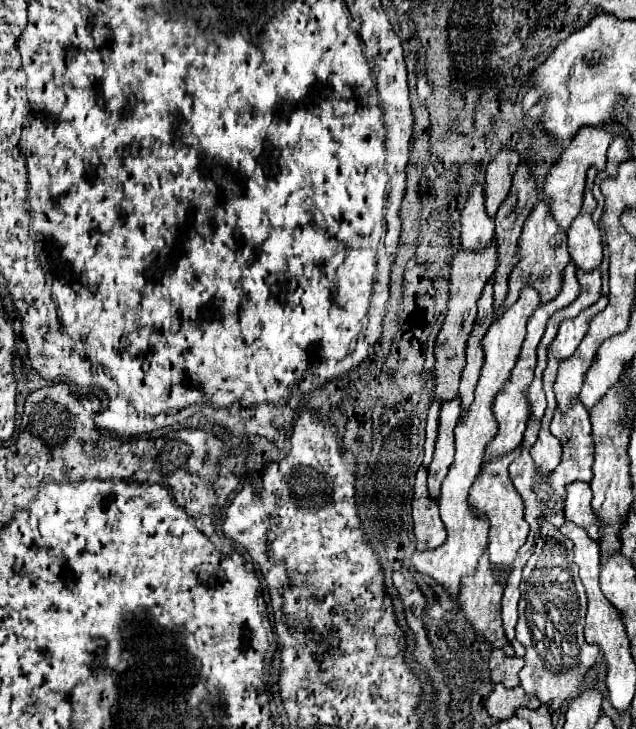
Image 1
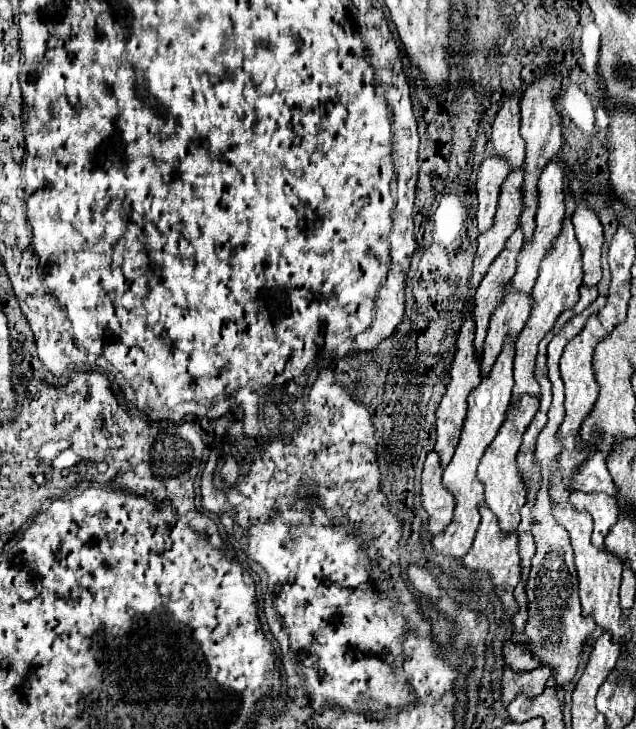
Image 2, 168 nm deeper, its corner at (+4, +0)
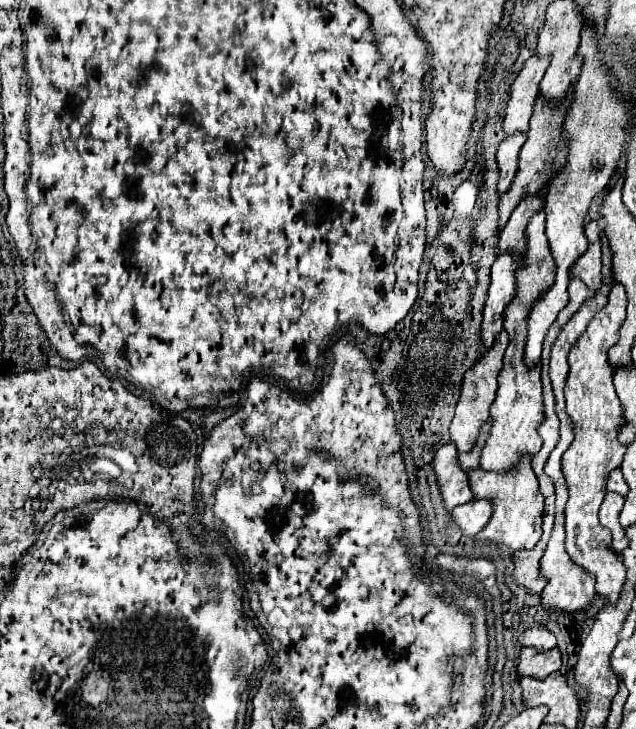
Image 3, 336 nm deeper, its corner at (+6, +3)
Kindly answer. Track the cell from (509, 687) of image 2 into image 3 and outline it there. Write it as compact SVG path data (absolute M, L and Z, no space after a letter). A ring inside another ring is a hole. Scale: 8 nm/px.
M522 648L518 660L518 674L546 678L552 672L558 672L560 666L562 666L562 654L558 648L542 652L538 652L536 648Z

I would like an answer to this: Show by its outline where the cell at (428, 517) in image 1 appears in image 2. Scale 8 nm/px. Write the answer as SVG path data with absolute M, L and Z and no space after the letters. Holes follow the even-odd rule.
M428 453L422 471L422 489L420 489L420 503L422 509L428 513L428 531L430 535L442 533L450 521L454 511L452 495L442 487L442 469L438 465L436 453Z

